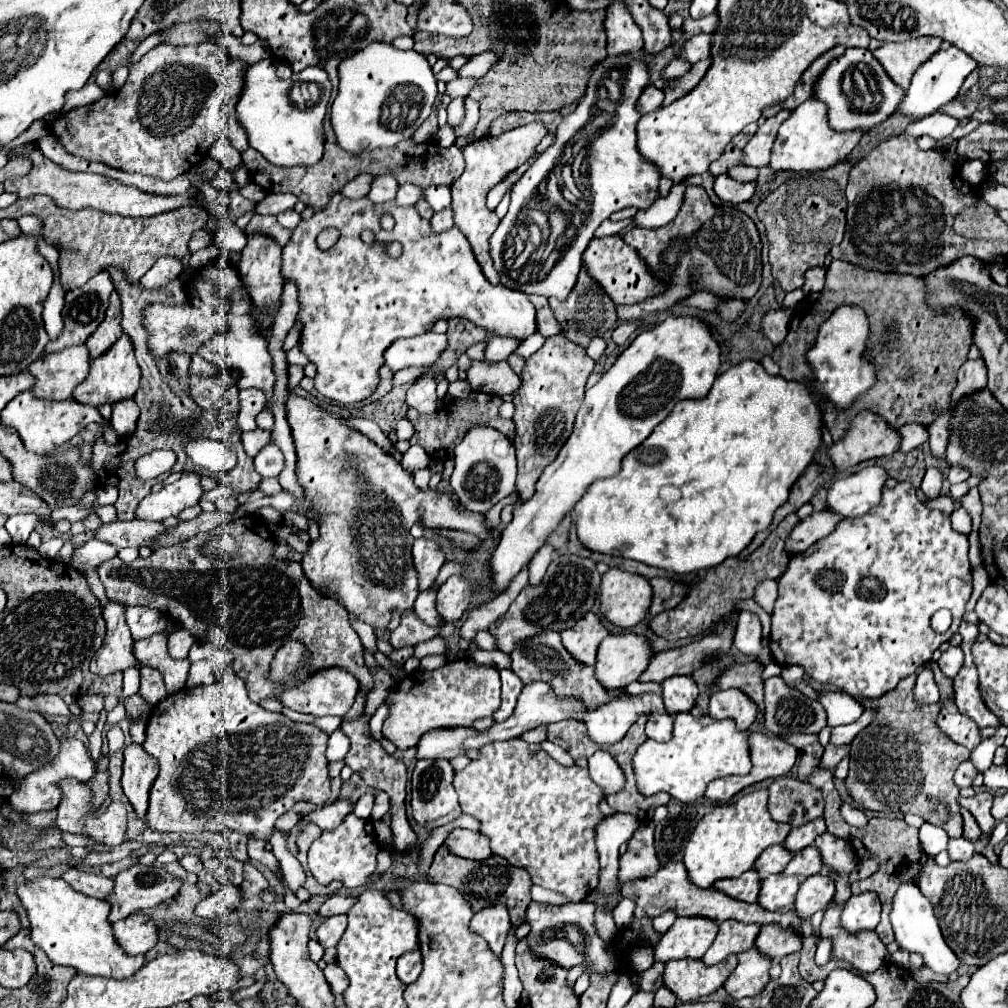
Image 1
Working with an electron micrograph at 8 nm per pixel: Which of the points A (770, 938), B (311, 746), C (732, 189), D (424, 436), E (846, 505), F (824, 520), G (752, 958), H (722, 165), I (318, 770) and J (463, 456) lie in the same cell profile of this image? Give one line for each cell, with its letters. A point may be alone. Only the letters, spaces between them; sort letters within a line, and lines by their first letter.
A
B I
C
D
E
F
G
H
J

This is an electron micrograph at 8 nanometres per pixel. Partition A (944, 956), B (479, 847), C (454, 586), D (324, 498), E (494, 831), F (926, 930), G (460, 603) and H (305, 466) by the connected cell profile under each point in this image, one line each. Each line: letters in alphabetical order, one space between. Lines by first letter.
A F
B
C G
D H
E

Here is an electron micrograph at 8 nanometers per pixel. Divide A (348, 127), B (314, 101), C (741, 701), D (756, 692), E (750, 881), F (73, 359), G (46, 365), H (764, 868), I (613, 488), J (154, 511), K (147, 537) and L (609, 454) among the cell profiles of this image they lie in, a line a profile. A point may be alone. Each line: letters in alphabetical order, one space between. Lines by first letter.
A
B
C
D
E
F G
H
I
J
K
L

